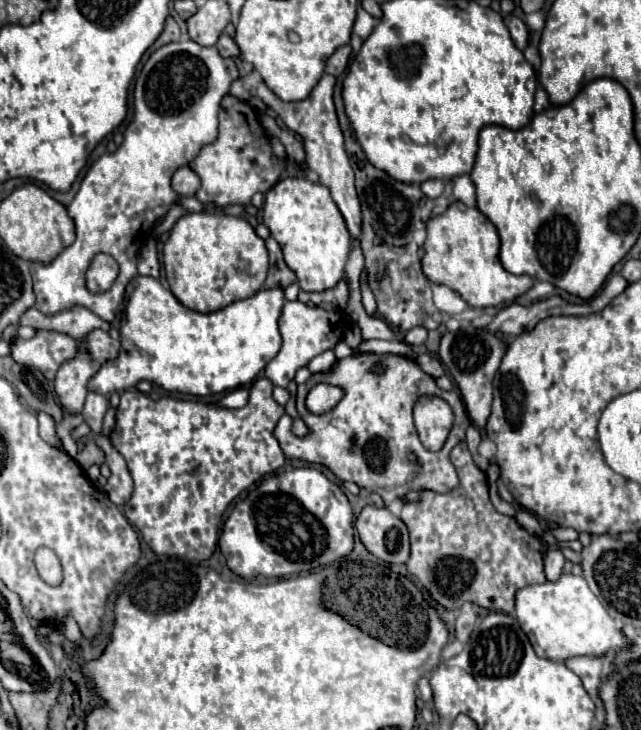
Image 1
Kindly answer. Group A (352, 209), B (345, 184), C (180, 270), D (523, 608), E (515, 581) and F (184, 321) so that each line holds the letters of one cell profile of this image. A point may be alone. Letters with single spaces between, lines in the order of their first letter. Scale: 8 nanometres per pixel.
A B
C
D
E
F

